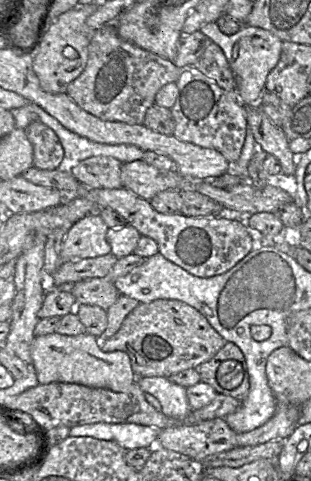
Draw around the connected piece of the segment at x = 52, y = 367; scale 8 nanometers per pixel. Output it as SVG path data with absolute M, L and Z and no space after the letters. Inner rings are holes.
M57 332L36 336L31 346L31 356L39 384L66 382L124 392L137 382L126 352L104 352L98 346L97 337L86 332L75 336Z

